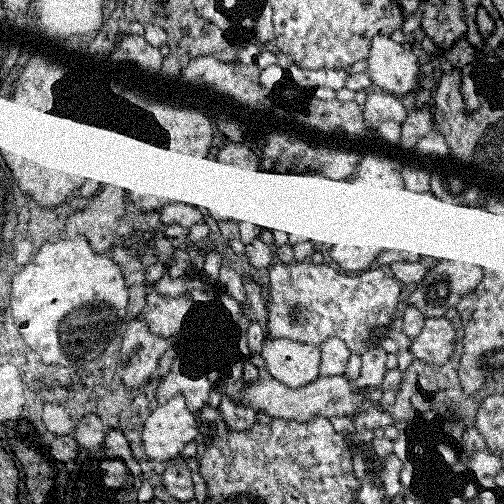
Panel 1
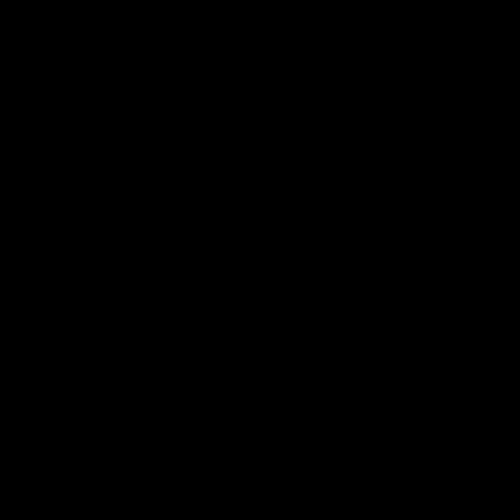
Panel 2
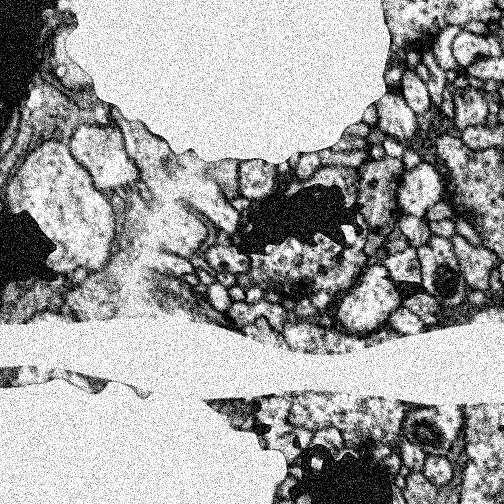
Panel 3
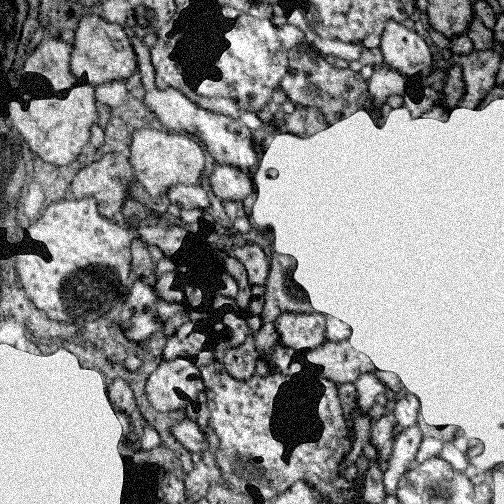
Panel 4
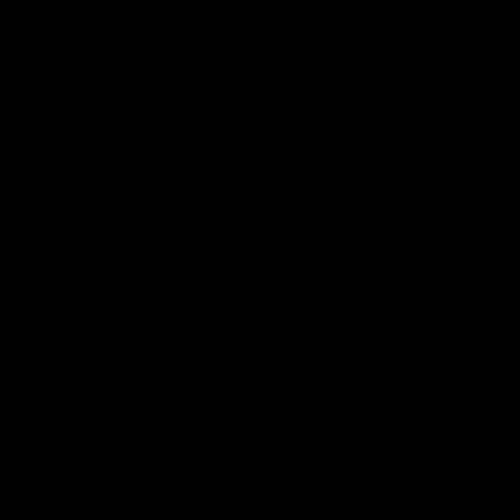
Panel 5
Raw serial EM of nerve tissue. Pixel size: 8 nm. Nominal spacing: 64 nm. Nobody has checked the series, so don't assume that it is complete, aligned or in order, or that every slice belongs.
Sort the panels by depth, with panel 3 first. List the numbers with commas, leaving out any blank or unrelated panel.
3, 1, 4

